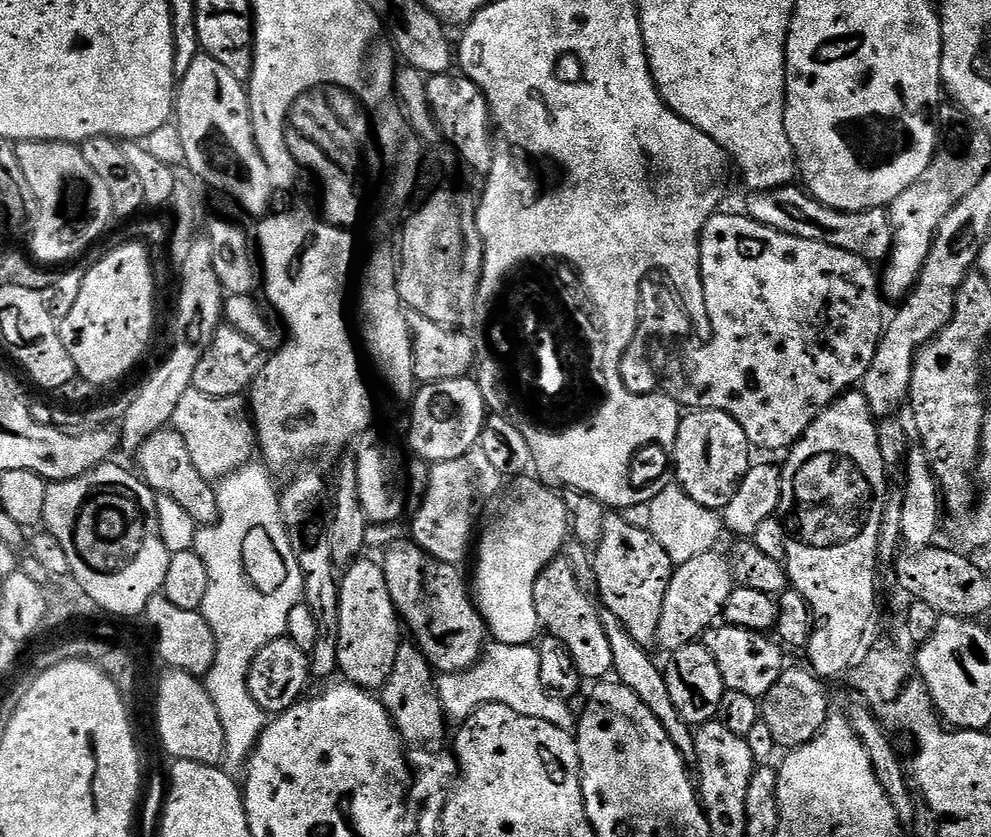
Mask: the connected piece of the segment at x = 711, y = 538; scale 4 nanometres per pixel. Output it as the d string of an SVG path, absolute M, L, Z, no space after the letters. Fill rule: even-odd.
M673 482L667 488L659 489L656 497L648 501L651 511L650 531L652 537L666 550L673 565L679 566L713 551L717 547L720 535L726 529L719 511L698 506L690 494L686 494L679 484Z

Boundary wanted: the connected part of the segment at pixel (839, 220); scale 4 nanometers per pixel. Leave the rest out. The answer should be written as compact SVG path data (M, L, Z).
M796 186L776 188L772 192L752 192L749 197L747 215L779 232L826 242L869 262L887 261L892 252L896 230L892 227L892 217L888 208L867 208L865 212L840 212L818 202L807 191L799 192Z

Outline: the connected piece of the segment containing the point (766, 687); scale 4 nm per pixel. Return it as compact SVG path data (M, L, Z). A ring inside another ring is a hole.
M725 623L724 628L720 627L709 628L702 637L702 643L710 650L710 654L714 654L714 662L718 662L718 671L722 673L725 689L746 694L759 701L782 678L786 669L785 649L771 635L763 632L735 628L730 623Z

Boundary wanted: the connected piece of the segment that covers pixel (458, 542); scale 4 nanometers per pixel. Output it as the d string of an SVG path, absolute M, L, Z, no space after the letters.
M473 450L460 458L432 464L426 498L411 517L411 543L427 556L444 564L463 565L464 551L467 548L469 551L478 532L476 523L487 510L488 503L499 494L500 483L502 477L481 450Z

